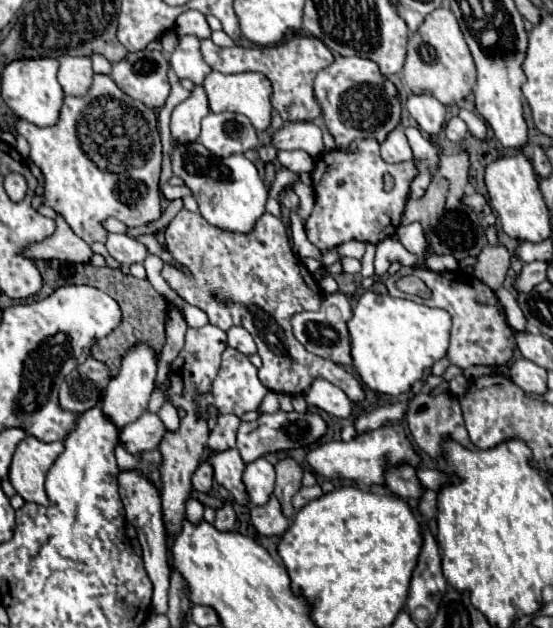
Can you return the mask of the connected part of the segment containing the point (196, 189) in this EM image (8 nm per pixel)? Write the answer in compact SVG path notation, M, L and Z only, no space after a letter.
M196 141L174 147L172 169L174 175L184 179L184 183L192 189L192 195L200 205L202 217L222 231L246 235L254 229L256 221L266 213L268 187L260 179L254 163L250 163L244 155L230 155L226 159L220 159Z

